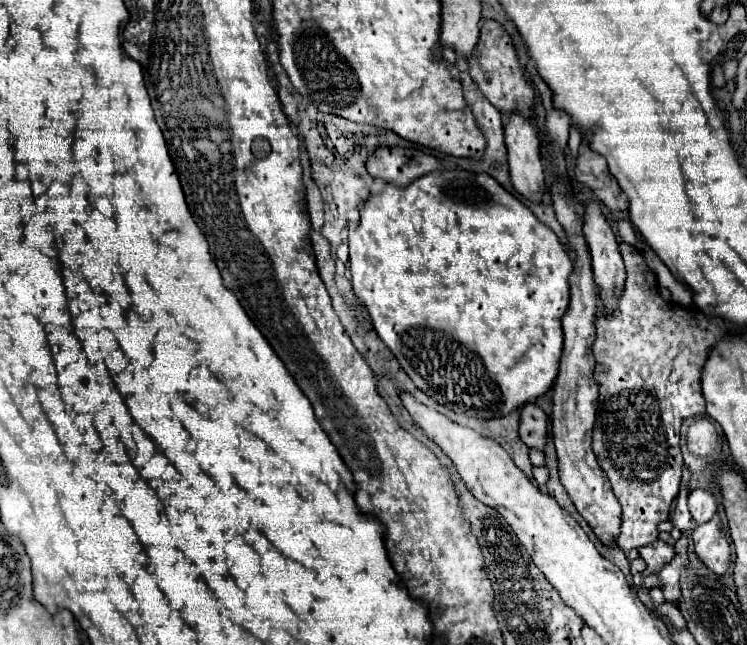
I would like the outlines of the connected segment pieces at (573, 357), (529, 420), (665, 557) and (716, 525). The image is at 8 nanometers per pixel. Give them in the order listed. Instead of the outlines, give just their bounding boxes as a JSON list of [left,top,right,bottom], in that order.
[[551,184,621,544],[519,404,549,450],[639,540,675,576],[691,514,731,574]]

